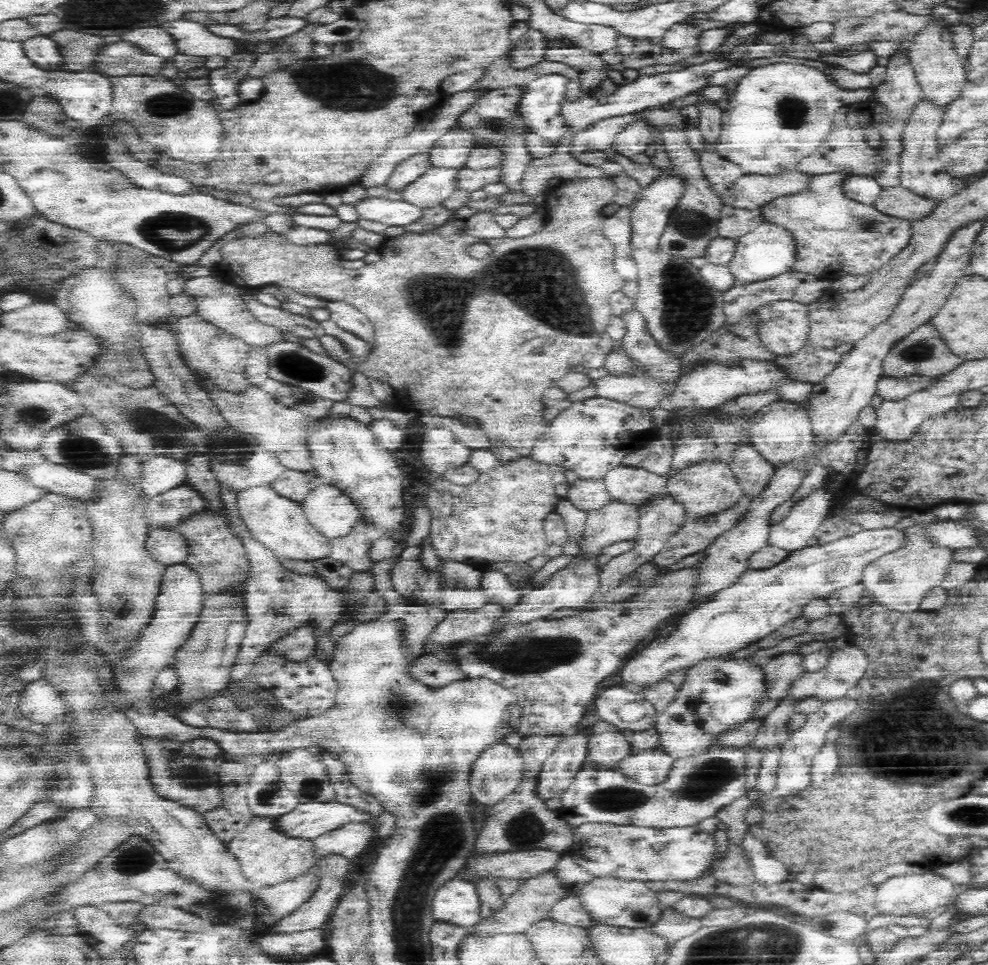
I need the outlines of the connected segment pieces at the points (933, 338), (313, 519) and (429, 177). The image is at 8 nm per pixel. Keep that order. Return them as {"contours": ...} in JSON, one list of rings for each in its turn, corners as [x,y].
{"contours":[[[[932,324],[920,326],[916,332],[912,332],[907,338],[898,343],[882,361],[882,377],[906,378],[916,374],[927,374],[929,377],[940,377],[956,366],[964,364],[966,360],[962,356],[952,354],[950,346],[942,340],[940,332]]],[[[318,486],[302,505],[312,527],[330,540],[348,536],[362,522],[353,500],[334,486]]],[[[433,166],[420,175],[416,182],[402,190],[403,200],[421,209],[442,204],[458,192],[459,174],[462,169],[463,167]]]]}

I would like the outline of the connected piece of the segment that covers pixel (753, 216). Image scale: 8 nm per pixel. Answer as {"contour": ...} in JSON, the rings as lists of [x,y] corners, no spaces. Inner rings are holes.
{"contour":[[[725,205],[720,213],[718,228],[720,236],[737,239],[752,232],[762,223],[759,209],[736,208]]]}

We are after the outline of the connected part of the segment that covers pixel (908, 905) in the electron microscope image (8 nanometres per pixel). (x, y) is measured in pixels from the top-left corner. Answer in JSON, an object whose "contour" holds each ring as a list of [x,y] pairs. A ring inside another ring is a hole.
{"contour":[[[918,870],[916,874],[900,874],[892,876],[876,886],[875,909],[884,916],[908,916],[926,914],[932,909],[950,907],[958,888],[936,873]]]}

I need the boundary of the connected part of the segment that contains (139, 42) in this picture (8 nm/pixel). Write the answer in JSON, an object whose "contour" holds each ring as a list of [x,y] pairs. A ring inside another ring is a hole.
{"contour":[[[161,26],[132,29],[121,37],[145,52],[164,58],[172,59],[180,53],[176,44],[177,40]]]}

